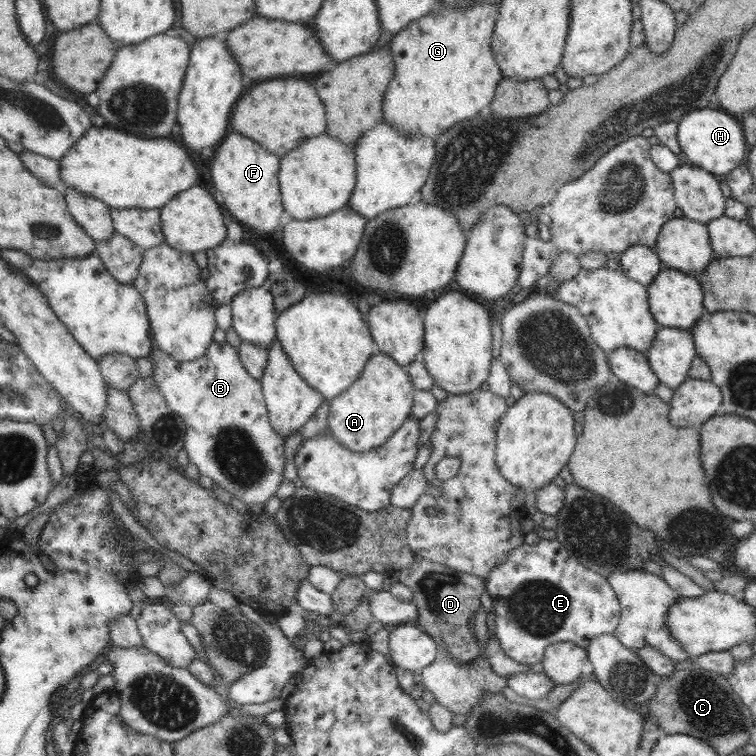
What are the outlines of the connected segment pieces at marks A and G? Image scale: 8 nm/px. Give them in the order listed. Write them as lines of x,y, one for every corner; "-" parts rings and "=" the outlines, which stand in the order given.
374,354
367,360
360,376
344,392
329,400
327,428
346,449
370,453
404,424
416,391
404,367
387,354
=
499,4
439,5
394,35
387,45
395,64
395,73
384,92
382,110
385,122
395,126
399,133
406,137
434,138
452,128
457,122
470,120
482,110
488,109
496,96
497,84
503,79
491,49

